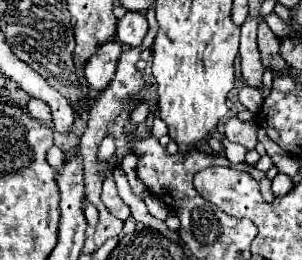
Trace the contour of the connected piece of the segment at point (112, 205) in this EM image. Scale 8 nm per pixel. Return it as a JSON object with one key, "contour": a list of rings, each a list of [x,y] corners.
{"contour":[[[110,177],[104,181],[104,187],[102,187],[102,203],[114,217],[118,217],[122,221],[126,221],[130,217],[130,207],[126,207],[126,203],[122,203],[122,199],[116,193],[116,185]]]}

